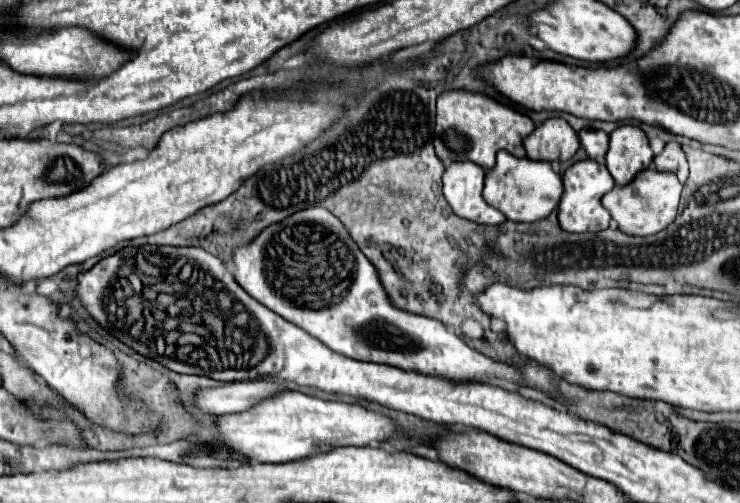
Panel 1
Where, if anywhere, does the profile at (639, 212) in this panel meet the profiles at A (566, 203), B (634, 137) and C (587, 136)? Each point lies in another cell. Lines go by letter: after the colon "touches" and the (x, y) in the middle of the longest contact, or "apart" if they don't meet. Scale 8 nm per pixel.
A: touches (605, 207)
B: touches (634, 177)
C: apart

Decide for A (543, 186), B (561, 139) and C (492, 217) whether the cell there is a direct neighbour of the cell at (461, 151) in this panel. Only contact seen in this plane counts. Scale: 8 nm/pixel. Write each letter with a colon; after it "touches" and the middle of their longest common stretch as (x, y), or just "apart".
A: touches (508, 153)
B: touches (523, 143)
C: touches (470, 161)

